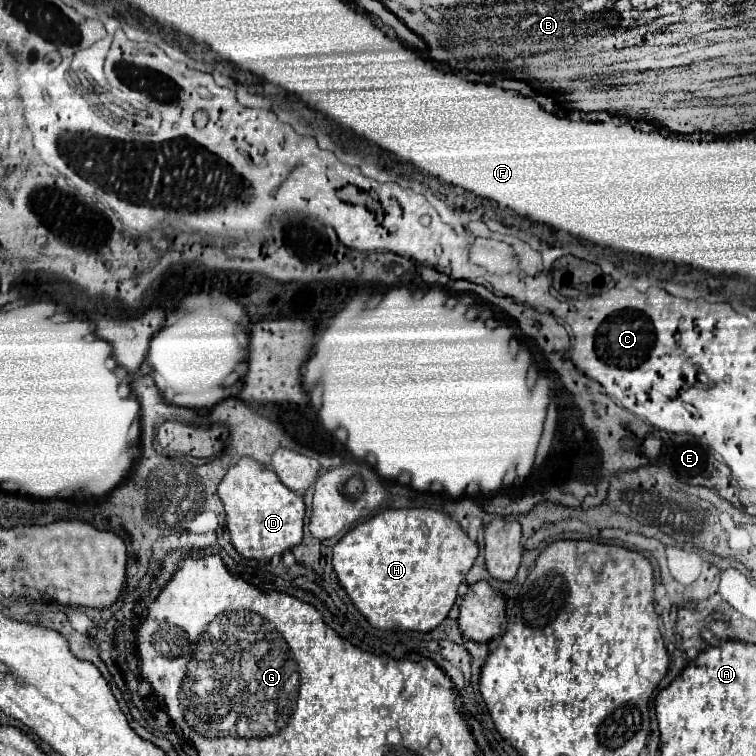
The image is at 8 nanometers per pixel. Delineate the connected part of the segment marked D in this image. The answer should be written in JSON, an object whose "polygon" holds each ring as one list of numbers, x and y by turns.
{"polygon":[[243,456,235,466,227,470,219,482,217,494,227,514,225,526,231,534,231,544,245,558,273,558,301,542,305,518,303,498,285,488,271,468]]}

